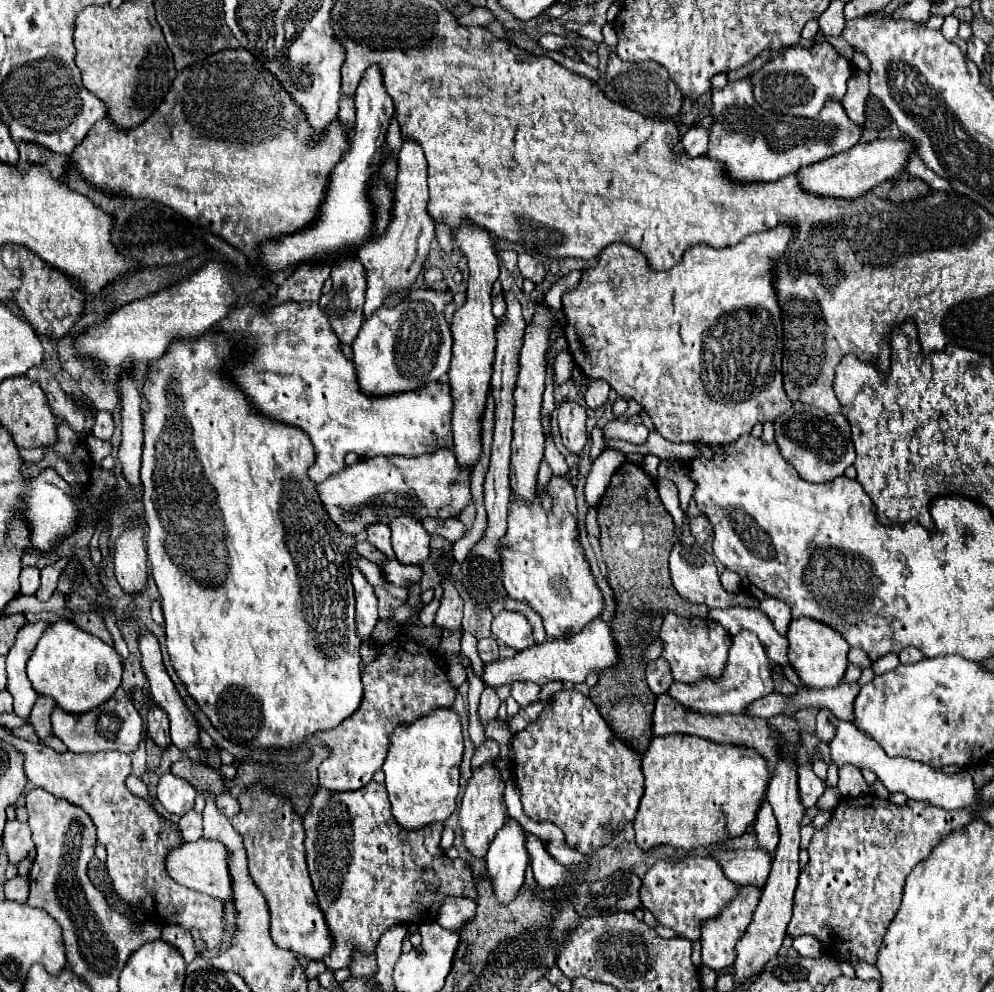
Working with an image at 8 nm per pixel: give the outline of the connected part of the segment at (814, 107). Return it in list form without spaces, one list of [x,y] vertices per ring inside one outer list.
[[[819,41],[809,49],[799,45],[785,49],[781,55],[765,63],[759,71],[751,73],[749,79],[753,83],[753,97],[763,109],[785,115],[817,117],[829,97],[837,101],[843,99],[851,73],[851,63],[843,59],[831,43]]]

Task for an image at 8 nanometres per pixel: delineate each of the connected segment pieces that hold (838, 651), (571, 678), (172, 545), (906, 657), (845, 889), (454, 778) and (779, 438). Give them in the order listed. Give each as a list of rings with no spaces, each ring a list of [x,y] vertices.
[[[799,617],[791,621],[787,639],[789,639],[789,663],[799,673],[805,685],[813,689],[823,689],[823,687],[835,687],[843,681],[849,663],[847,661],[849,645],[841,637],[841,633],[837,633],[837,629],[821,621],[813,621],[809,617]]]
[[[599,615],[595,621],[585,625],[577,633],[577,637],[571,637],[573,641],[563,639],[549,639],[541,645],[533,645],[529,649],[519,651],[511,659],[499,659],[485,665],[483,683],[489,687],[499,687],[515,681],[533,681],[539,685],[545,685],[549,681],[563,681],[563,683],[581,683],[591,671],[603,671],[607,667],[613,667],[617,663],[617,649],[615,641],[611,637],[611,629],[605,623],[605,619]]]
[[[211,329],[201,337],[173,339],[165,357],[149,361],[147,365],[143,383],[143,399],[147,403],[143,413],[145,443],[141,459],[147,561],[151,563],[151,575],[161,595],[171,663],[209,721],[223,733],[223,737],[235,743],[253,743],[253,747],[297,747],[307,735],[337,727],[345,721],[345,717],[353,715],[363,697],[361,639],[355,629],[355,597],[349,581],[349,553],[339,527],[329,519],[319,499],[319,491],[307,475],[309,467],[315,463],[315,449],[309,435],[295,425],[287,425],[265,415],[261,417],[261,413],[253,409],[249,397],[245,397],[245,393],[225,375],[229,357],[233,357],[233,343],[223,333],[217,333],[217,329]]]
[[[907,647],[907,649],[903,649],[899,653],[899,659],[901,659],[901,663],[915,663],[915,661],[923,659],[923,653],[919,649],[915,649],[915,647]]]
[[[875,795],[841,799],[827,825],[811,837],[809,861],[799,875],[787,937],[811,935],[819,939],[825,953],[833,953],[851,967],[861,961],[875,965],[885,931],[901,905],[907,875],[943,837],[969,825],[975,815],[977,809],[971,807],[949,811],[913,799],[903,805],[875,799]]]
[[[437,707],[409,725],[397,725],[389,737],[389,753],[385,757],[383,771],[391,813],[403,829],[415,831],[433,821],[445,821],[453,813],[459,793],[461,755],[461,719],[449,707]]]
[[[795,405],[789,413],[777,417],[775,441],[781,449],[781,455],[793,463],[803,479],[809,483],[827,483],[835,477],[841,477],[843,471],[853,465],[855,449],[851,441],[851,429],[845,415],[827,415],[825,411],[813,405]]]

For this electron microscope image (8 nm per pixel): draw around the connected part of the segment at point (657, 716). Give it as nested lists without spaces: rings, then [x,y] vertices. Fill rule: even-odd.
[[[663,693],[655,701],[655,711],[651,717],[651,729],[653,737],[663,737],[669,733],[687,733],[687,735],[701,735],[703,739],[711,739],[717,743],[733,743],[733,745],[749,745],[757,749],[769,763],[769,769],[773,773],[773,767],[777,763],[777,733],[773,733],[767,725],[767,719],[759,717],[737,717],[737,715],[709,715],[709,713],[697,713],[693,709],[685,709],[681,703],[677,703],[669,693]]]

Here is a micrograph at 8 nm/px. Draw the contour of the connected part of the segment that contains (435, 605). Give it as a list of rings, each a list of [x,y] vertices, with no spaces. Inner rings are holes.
[[[433,599],[425,608],[420,612],[419,619],[425,626],[432,626],[434,623],[435,615],[440,606],[440,601]]]

